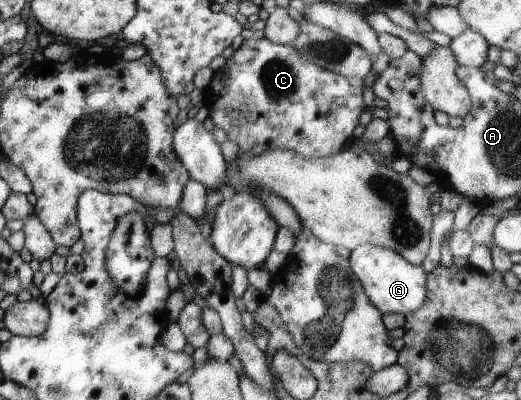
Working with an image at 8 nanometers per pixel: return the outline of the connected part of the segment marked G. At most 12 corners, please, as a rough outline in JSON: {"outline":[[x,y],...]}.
{"outline":[[387,247],[350,251],[351,269],[382,314],[418,311],[428,273]]}

